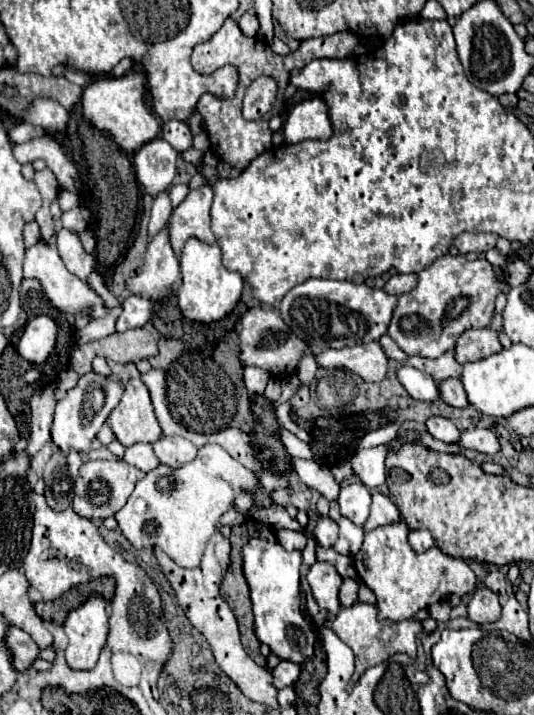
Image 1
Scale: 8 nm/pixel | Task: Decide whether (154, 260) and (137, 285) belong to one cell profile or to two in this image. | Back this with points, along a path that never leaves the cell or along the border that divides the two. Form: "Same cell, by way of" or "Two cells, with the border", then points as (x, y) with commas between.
Same cell, by way of (148, 274)

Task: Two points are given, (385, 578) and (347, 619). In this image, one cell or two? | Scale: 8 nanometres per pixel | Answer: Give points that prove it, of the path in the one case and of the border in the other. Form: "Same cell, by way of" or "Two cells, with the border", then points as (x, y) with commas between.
Two cells, with the border (377, 605), (379, 610), (379, 619), (388, 619), (391, 621), (413, 619)

